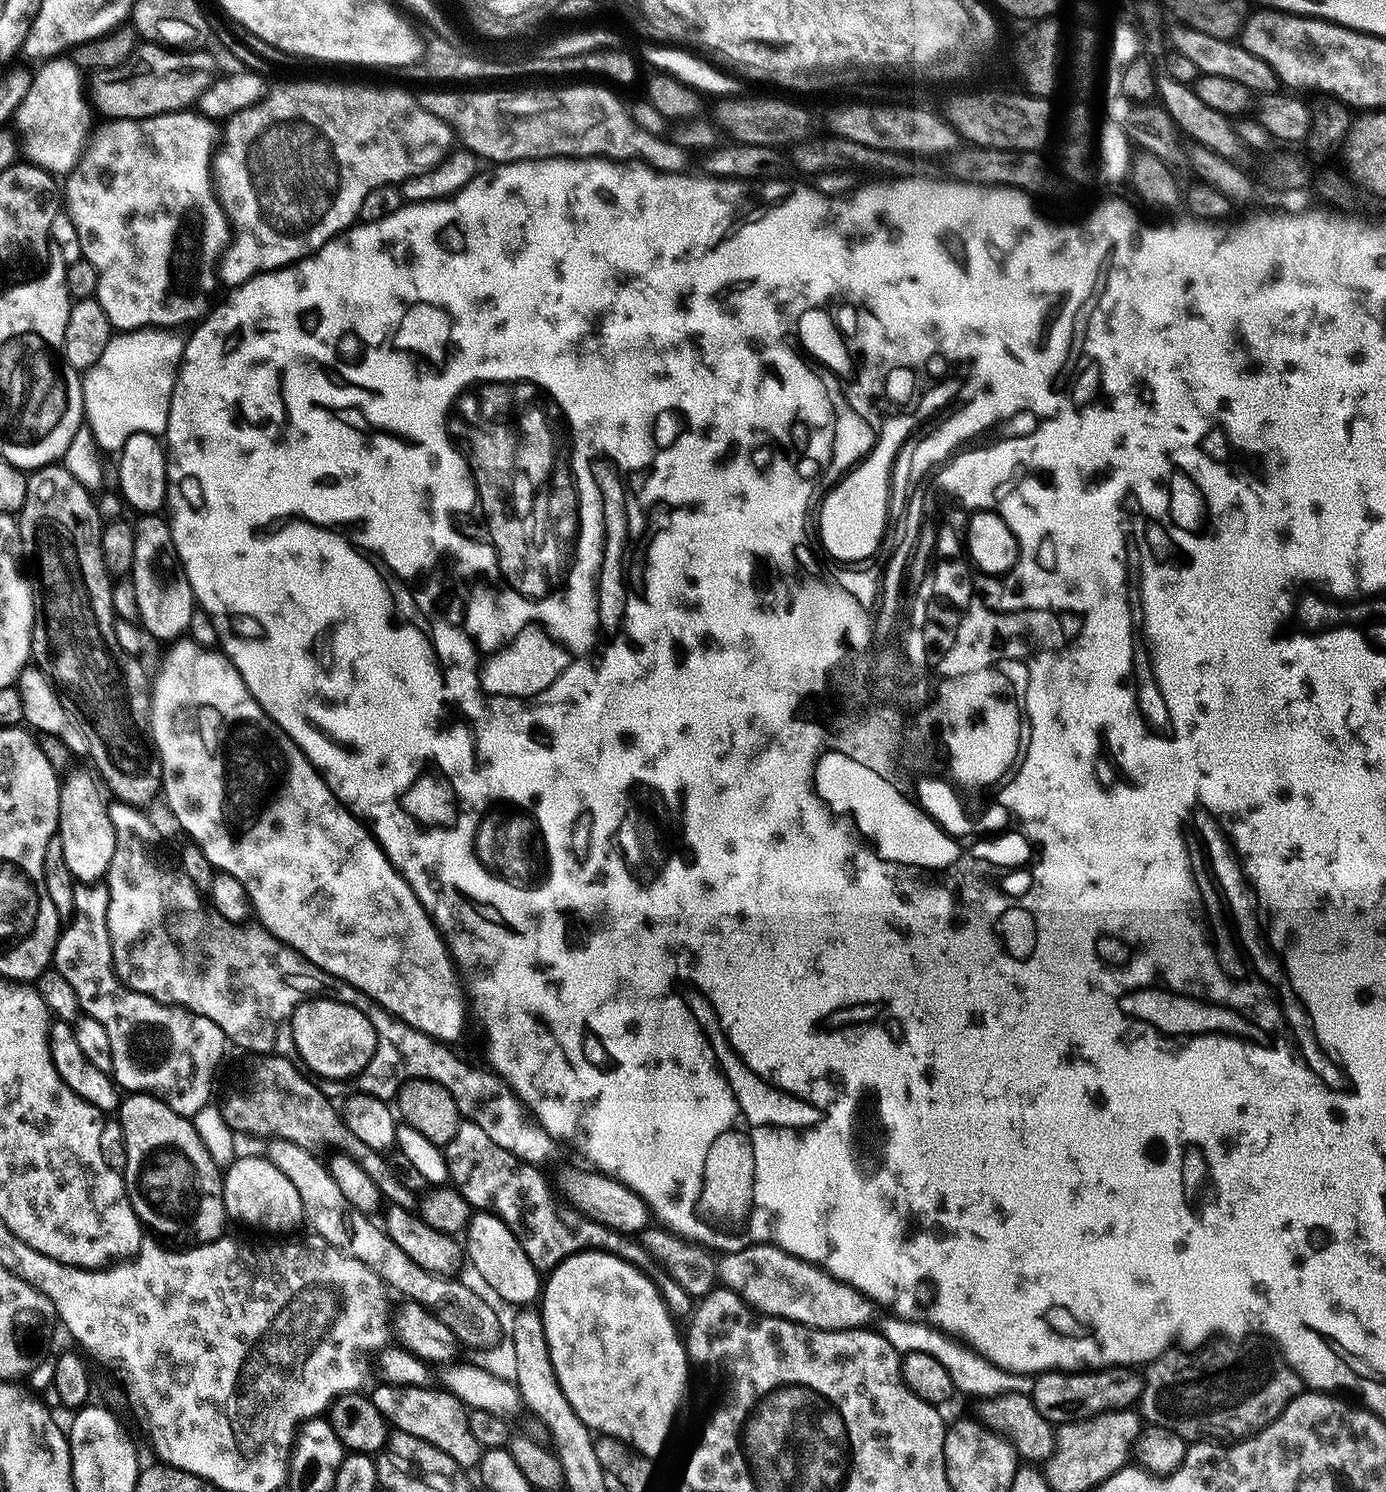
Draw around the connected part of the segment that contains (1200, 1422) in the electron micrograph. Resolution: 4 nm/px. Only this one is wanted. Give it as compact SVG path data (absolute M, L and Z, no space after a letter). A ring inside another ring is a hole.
M1216 1342L1211 1346L1201 1347L1199 1350L1169 1350L1163 1352L1156 1360L1148 1361L1142 1372L1144 1389L1138 1401L1138 1411L1149 1425L1164 1428L1178 1435L1185 1442L1235 1442L1249 1436L1255 1436L1261 1428L1265 1428L1290 1401L1299 1396L1302 1391L1300 1375L1288 1366L1283 1356L1276 1351L1275 1347L1264 1344L1248 1344L1252 1342Z

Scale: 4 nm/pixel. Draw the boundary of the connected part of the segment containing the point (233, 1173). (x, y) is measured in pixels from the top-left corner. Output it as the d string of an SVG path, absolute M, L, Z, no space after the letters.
M267 1155L244 1156L227 1165L223 1173L224 1211L229 1221L249 1224L252 1228L261 1228L264 1232L292 1232L299 1224L305 1223L302 1198L294 1190L294 1182L268 1161Z

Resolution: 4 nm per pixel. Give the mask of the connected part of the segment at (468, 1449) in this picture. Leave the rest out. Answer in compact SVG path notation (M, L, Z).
M383 1382L377 1385L370 1392L370 1399L389 1425L406 1434L414 1434L414 1438L430 1442L430 1446L438 1446L438 1450L442 1450L442 1454L450 1454L450 1458L454 1458L454 1462L461 1469L475 1469L479 1465L482 1447L478 1438L471 1433L469 1409L457 1396L436 1386L419 1388L416 1385Z

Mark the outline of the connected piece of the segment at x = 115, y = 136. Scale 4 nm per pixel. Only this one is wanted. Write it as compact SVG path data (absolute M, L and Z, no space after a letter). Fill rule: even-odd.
M181 110L179 112L167 112L161 116L151 116L145 120L108 120L100 129L95 129L94 135L87 141L86 147L80 154L80 158L72 168L71 172L67 173L68 180L62 184L62 204L66 207L66 214L74 222L74 230L78 230L78 246L80 247L80 255L83 259L90 262L90 266L94 266L94 270L98 273L98 286L96 287L95 300L102 306L102 310L106 310L106 314L110 318L113 329L116 330L135 330L138 328L151 328L153 326L176 326L172 324L180 324L182 322L196 322L201 319L202 314L199 312L188 312L188 308L192 308L192 304L188 304L188 244L181 244L182 238L178 236L178 229L180 228L180 220L184 220L184 212L188 212L188 208L192 207L192 192L200 192L200 188L204 188L204 172L210 168L210 153L214 148L214 140L212 144L212 128L214 128L213 121L209 120L207 116L197 114L192 110Z

